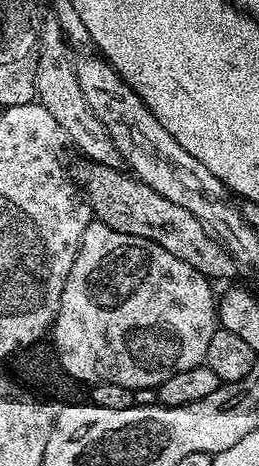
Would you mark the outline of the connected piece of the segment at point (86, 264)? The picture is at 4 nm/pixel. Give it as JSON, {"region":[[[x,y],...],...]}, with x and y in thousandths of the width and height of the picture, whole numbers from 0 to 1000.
{"region":[[[351,476],[309,511],[278,579],[232,631],[232,657],[201,697],[201,745],[247,794],[336,826],[448,820],[521,837],[606,835],[664,803],[741,794],[792,775],[803,734],[834,702],[834,627],[811,620],[811,609],[776,584],[649,545],[602,519]]]}

